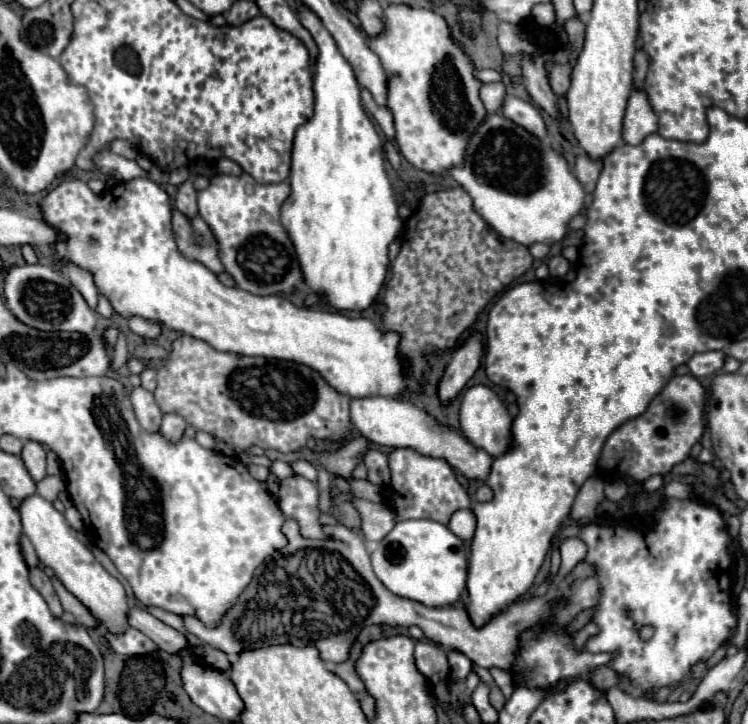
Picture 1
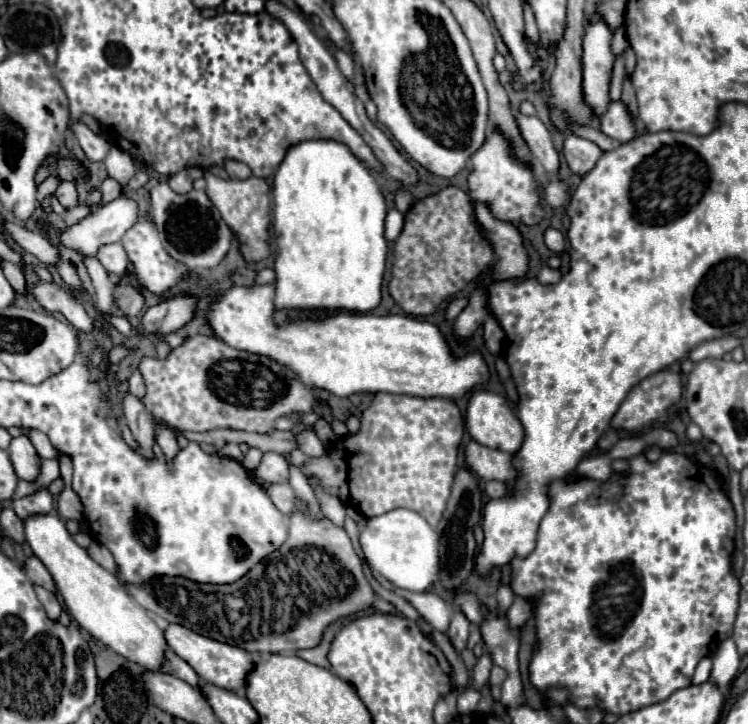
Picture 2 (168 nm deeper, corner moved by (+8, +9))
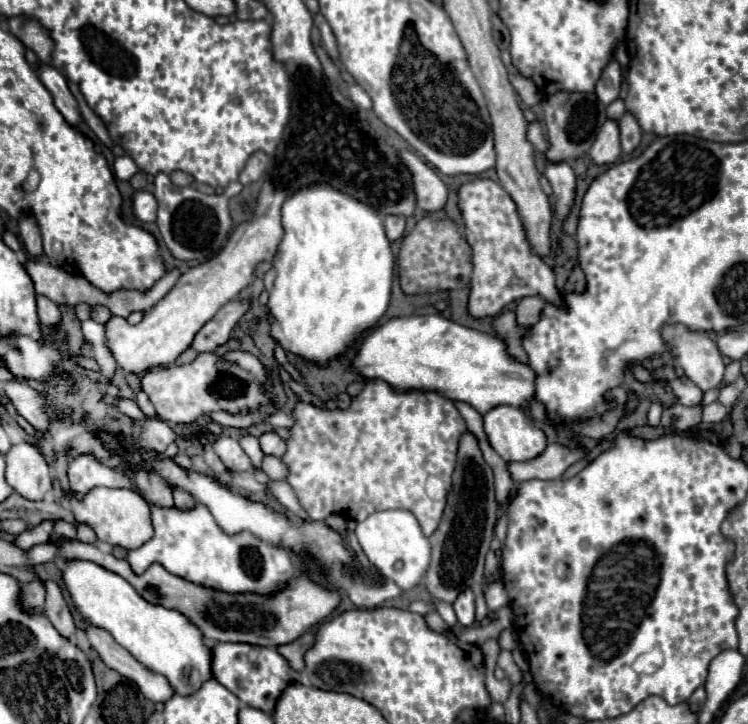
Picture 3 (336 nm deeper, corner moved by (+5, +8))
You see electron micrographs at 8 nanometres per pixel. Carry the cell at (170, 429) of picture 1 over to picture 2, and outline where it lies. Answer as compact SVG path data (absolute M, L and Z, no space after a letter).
M160 423L156 427L156 443L160 445L160 449L164 453L164 461L166 463L172 463L174 455L178 455L178 451L180 451L180 447L176 443L176 433L168 425Z

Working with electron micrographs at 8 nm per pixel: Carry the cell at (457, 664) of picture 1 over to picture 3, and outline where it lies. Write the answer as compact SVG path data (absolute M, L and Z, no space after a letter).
M465 590L461 592L461 596L453 602L455 614L457 614L457 622L461 626L471 626L475 622L475 602L473 602L473 592Z

